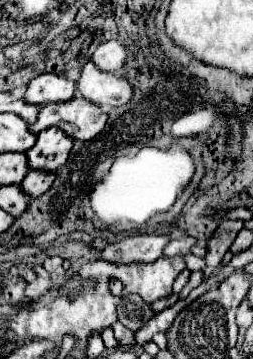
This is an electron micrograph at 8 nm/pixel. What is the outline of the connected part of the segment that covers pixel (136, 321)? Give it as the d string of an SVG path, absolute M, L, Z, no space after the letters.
M131 294L131 296L121 296L121 300L117 304L117 316L127 328L137 330L153 316L153 312L151 312L149 304L143 302L141 296Z

